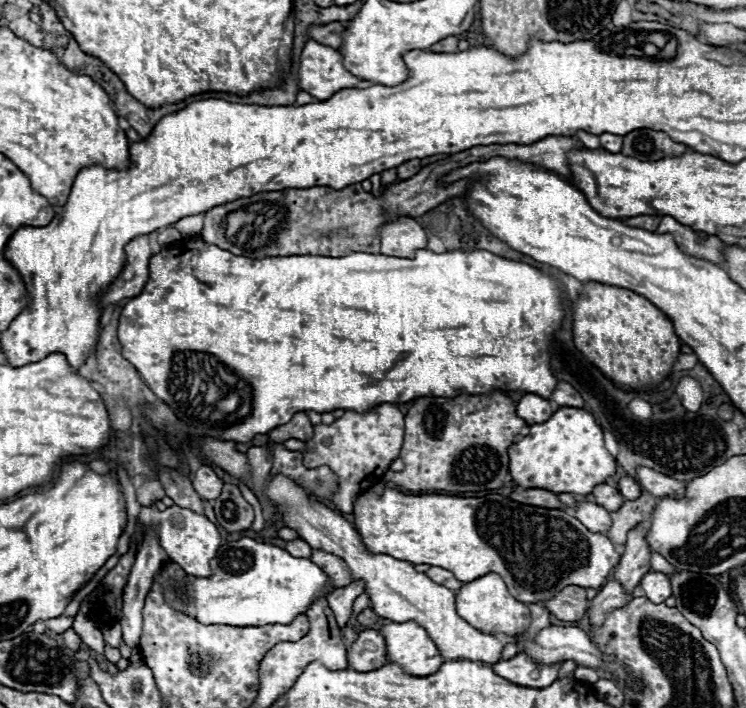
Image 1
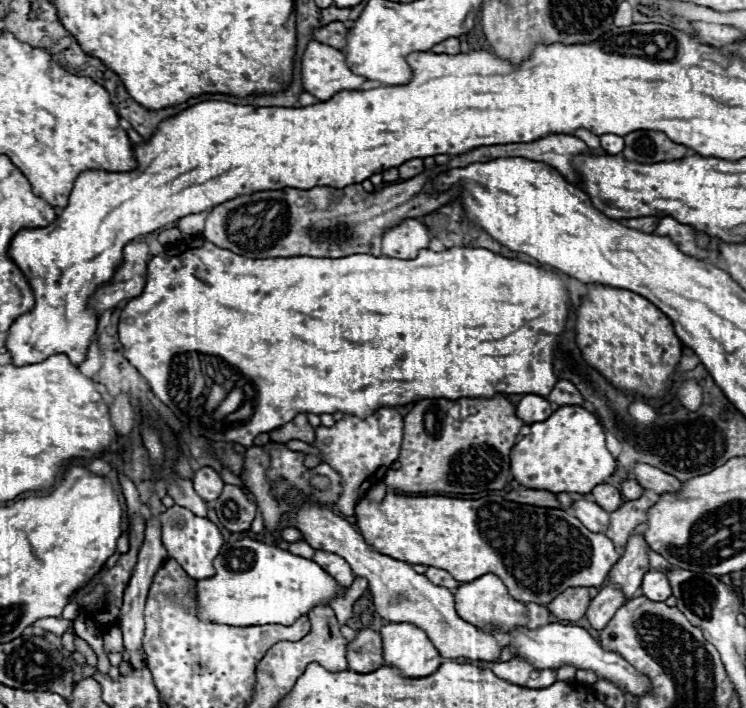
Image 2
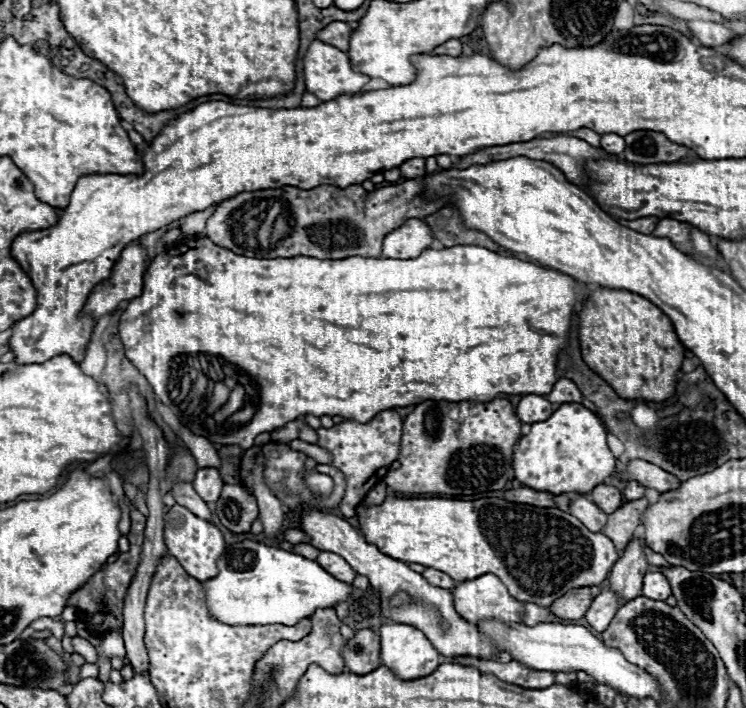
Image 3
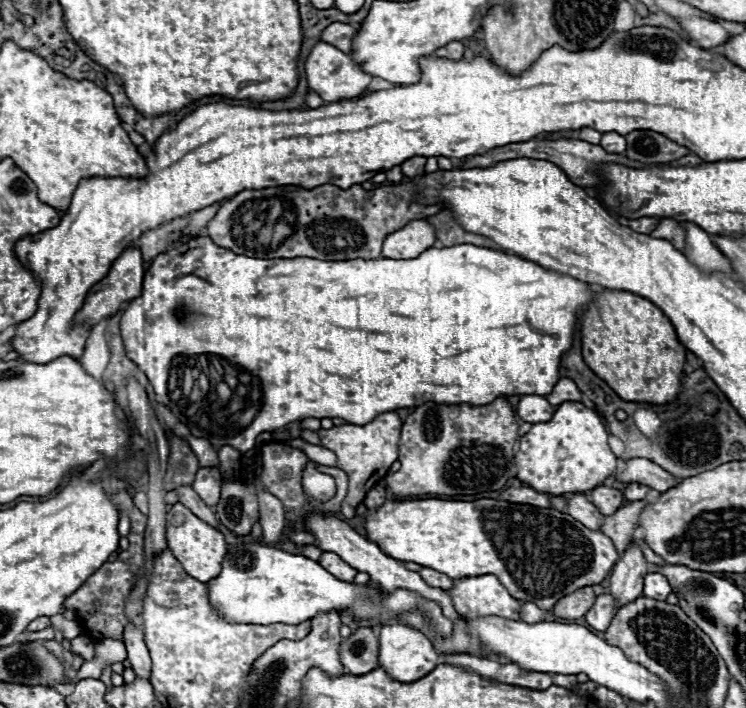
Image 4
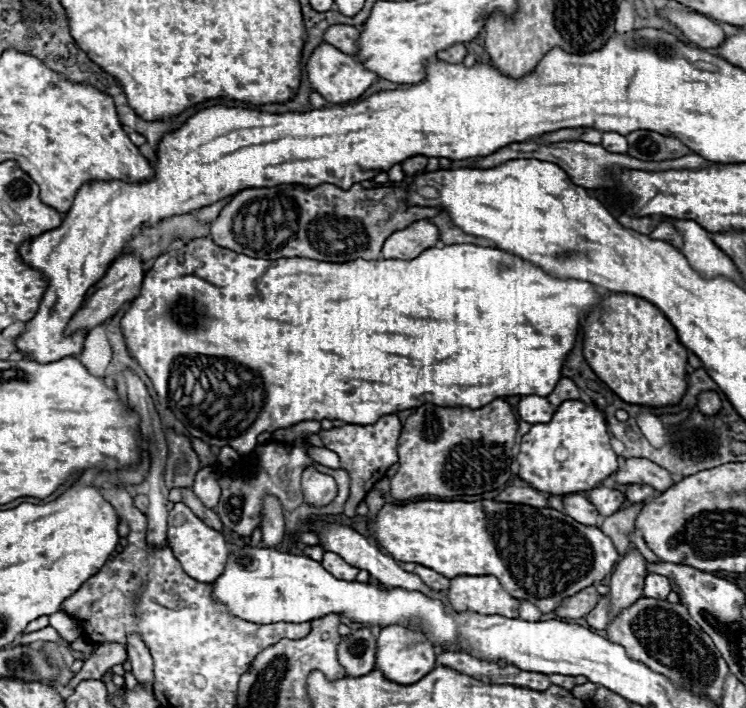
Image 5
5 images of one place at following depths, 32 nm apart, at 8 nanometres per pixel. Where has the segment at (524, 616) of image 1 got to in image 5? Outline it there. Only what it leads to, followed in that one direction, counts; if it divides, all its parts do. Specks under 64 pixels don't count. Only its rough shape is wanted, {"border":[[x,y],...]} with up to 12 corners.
{"border":[[456,576],[454,610],[518,618],[520,600],[494,576]]}

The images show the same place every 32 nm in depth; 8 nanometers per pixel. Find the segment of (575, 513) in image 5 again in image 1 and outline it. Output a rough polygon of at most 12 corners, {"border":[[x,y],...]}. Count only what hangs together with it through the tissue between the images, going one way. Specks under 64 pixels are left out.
{"border":[[578,502],[576,518],[590,532],[612,526],[610,512],[598,504]]}

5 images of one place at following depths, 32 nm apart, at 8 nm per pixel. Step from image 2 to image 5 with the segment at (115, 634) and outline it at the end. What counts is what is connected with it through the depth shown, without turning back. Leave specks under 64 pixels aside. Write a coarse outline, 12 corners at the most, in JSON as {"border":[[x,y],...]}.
{"border":[[116,642],[94,648],[82,670],[70,680],[76,688],[80,680],[102,678],[114,664],[126,660],[126,648]]}

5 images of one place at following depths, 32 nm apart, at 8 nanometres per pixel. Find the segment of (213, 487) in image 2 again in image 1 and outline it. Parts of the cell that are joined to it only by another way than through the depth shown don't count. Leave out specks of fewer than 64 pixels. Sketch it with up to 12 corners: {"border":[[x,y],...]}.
{"border":[[210,466],[194,474],[196,492],[214,500],[222,492],[222,480]]}

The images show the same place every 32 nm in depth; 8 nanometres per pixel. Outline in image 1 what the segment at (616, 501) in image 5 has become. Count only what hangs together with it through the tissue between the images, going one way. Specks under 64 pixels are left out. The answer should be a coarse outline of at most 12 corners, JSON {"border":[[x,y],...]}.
{"border":[[598,484],[592,496],[598,506],[614,512],[624,504],[618,488]]}

